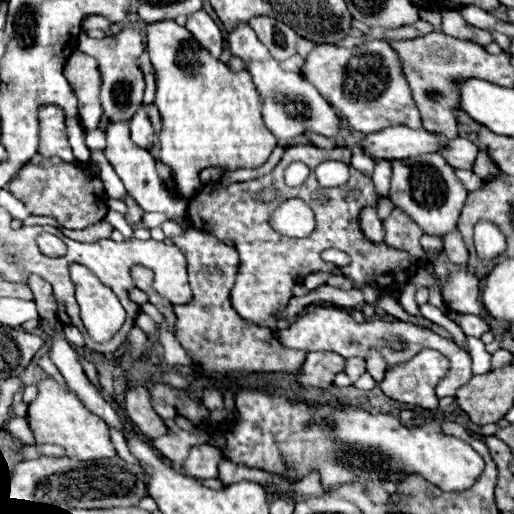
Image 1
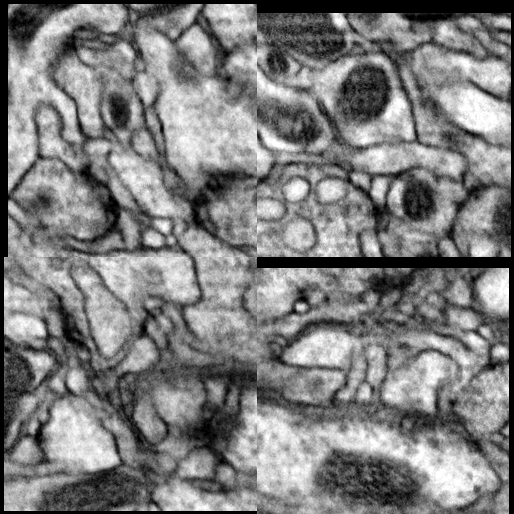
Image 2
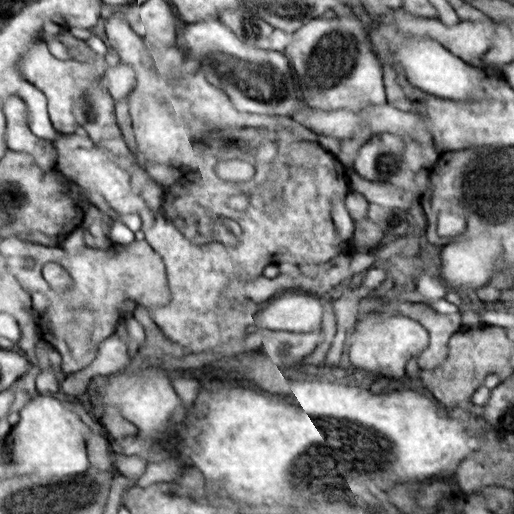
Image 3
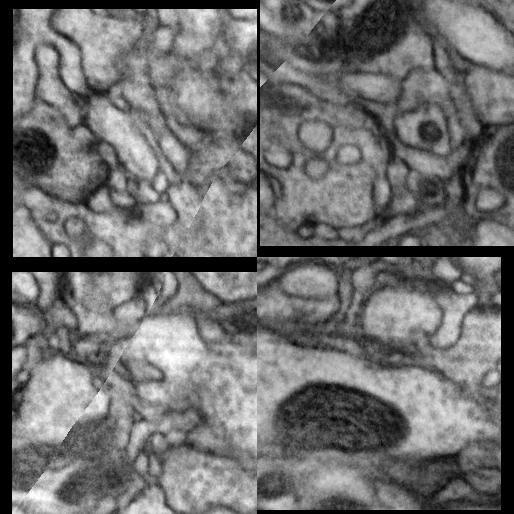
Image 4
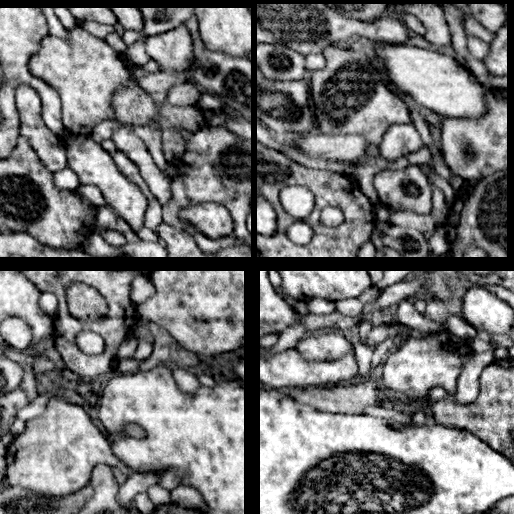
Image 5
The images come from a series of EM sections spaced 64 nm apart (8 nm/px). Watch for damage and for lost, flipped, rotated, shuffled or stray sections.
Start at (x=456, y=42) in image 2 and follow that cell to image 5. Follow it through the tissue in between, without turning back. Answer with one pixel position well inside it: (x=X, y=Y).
(x=438, y=32)

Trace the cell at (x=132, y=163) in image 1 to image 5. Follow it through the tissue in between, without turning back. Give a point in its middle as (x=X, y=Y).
(x=94, y=166)

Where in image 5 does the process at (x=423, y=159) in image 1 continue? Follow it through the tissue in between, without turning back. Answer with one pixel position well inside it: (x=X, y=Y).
(x=410, y=189)

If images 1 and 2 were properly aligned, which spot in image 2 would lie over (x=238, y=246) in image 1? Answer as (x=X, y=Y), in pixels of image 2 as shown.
(x=251, y=252)

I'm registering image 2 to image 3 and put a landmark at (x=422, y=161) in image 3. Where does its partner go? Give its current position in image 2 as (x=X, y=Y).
(x=453, y=196)

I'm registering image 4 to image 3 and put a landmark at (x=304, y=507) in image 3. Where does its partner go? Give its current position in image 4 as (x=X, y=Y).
(x=296, y=447)

